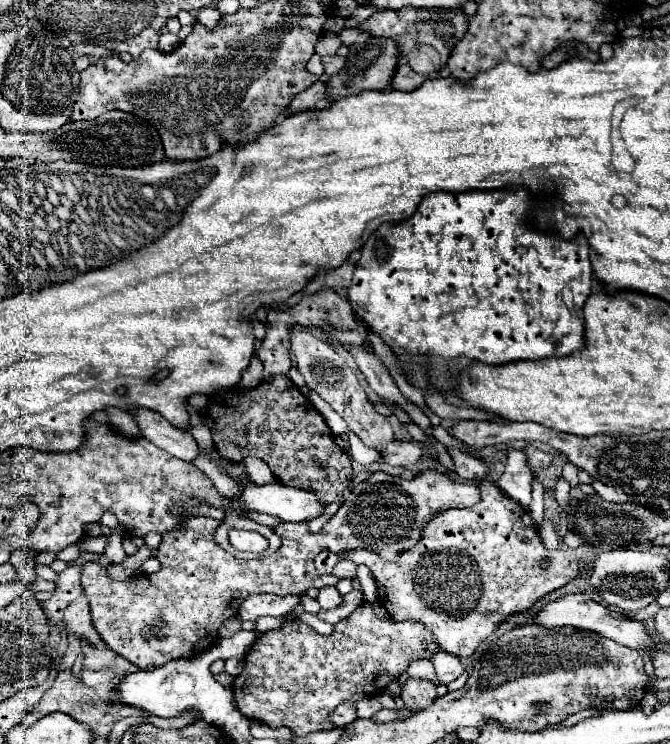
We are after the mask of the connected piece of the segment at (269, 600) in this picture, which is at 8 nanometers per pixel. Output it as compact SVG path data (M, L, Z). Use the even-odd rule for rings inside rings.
M260 593L252 595L242 601L238 609L238 619L256 621L264 615L282 617L288 615L300 603L300 595L274 595L274 593Z

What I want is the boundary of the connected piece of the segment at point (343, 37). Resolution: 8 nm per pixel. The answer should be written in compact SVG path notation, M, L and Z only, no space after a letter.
M342 29L338 33L338 39L342 41L342 45L346 47L352 47L352 45L360 45L368 39L368 33L366 31L360 31L360 29Z

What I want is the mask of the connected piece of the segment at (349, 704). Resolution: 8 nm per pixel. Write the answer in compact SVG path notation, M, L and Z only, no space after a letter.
M346 701L346 703L340 703L340 707L336 711L332 711L332 721L336 723L336 727L342 727L342 725L348 725L352 721L356 721L356 703L354 701Z

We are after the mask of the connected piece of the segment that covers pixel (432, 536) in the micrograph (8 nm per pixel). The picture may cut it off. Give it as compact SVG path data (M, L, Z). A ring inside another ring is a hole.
M482 481L478 485L480 501L466 509L448 509L436 515L422 533L422 539L414 549L404 551L398 561L382 561L368 549L356 549L352 553L336 555L326 551L317 555L314 565L319 574L329 574L340 559L350 559L356 563L364 563L378 585L378 601L386 607L392 619L396 621L418 621L422 623L436 639L436 643L456 657L470 657L476 653L478 645L510 615L530 609L540 597L562 587L572 577L576 577L578 563L570 551L546 551L536 529L532 527L530 511L522 505L516 505L512 499L500 493L492 481ZM548 559L550 567L546 571L540 569L540 561Z

